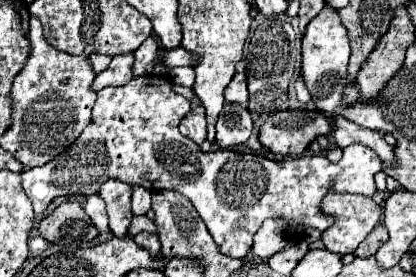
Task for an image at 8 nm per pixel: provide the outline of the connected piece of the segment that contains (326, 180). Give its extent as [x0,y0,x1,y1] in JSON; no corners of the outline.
[22,75,382,257]

